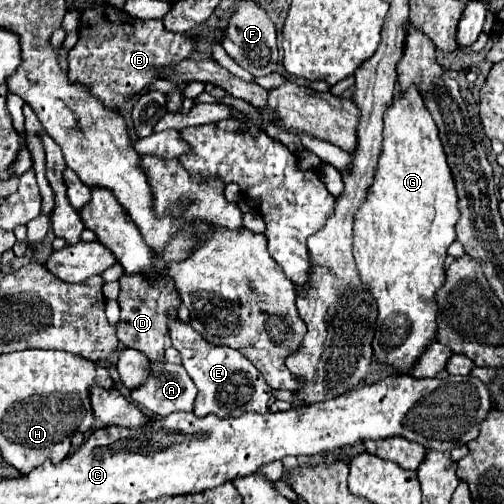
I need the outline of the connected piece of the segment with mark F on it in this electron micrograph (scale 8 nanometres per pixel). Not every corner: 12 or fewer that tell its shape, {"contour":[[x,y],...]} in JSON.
{"contour":[[238,1],[226,53],[254,77],[278,67],[276,27]]}

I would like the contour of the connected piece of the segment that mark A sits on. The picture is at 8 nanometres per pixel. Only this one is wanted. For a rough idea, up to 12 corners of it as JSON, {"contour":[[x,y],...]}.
{"contour":[[152,363],[134,403],[158,417],[192,411],[196,389],[186,369]]}

